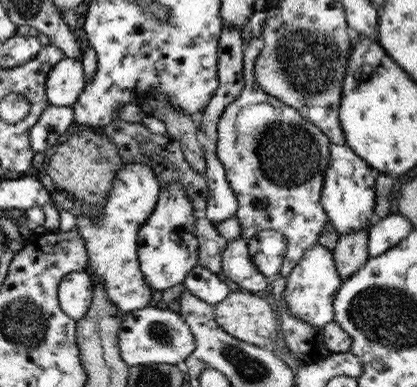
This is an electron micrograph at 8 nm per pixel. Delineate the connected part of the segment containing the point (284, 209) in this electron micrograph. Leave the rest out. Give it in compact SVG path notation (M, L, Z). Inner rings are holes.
M260 38L243 42L243 76L245 86L240 95L226 106L217 125L216 153L220 163L224 166L226 180L239 203L235 215L241 222L242 238L255 237L263 229L273 229L281 233L287 241L287 250L279 275L288 277L290 272L298 265L302 256L313 245L319 243L320 234L333 227L329 215L321 204L321 189L323 188L324 175L330 159L329 145L331 141L316 125L300 115L293 107L282 103L276 96L266 92L255 78L257 58L265 47ZM263 205L263 209L257 207Z

